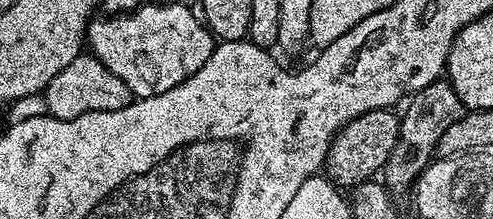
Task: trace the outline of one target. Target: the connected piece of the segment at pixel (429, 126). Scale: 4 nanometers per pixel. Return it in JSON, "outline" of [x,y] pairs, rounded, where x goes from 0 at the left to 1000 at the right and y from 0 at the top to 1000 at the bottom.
{"outline":[[[907,356],[884,361],[864,406],[846,416],[826,457],[828,493],[811,525],[811,603],[807,662],[799,662],[799,699],[783,735],[775,785],[775,831],[797,895],[809,900],[817,872],[834,877],[852,795],[868,767],[884,708],[884,648],[929,553],[943,516],[943,479],[921,425],[915,379]]]}

